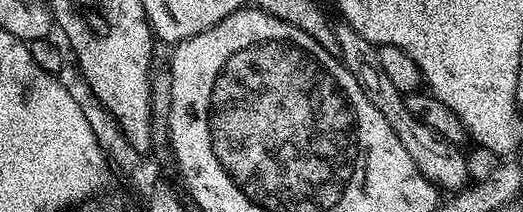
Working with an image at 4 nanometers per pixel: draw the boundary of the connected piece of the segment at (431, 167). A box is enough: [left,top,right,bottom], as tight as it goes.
[335,22,468,193]

